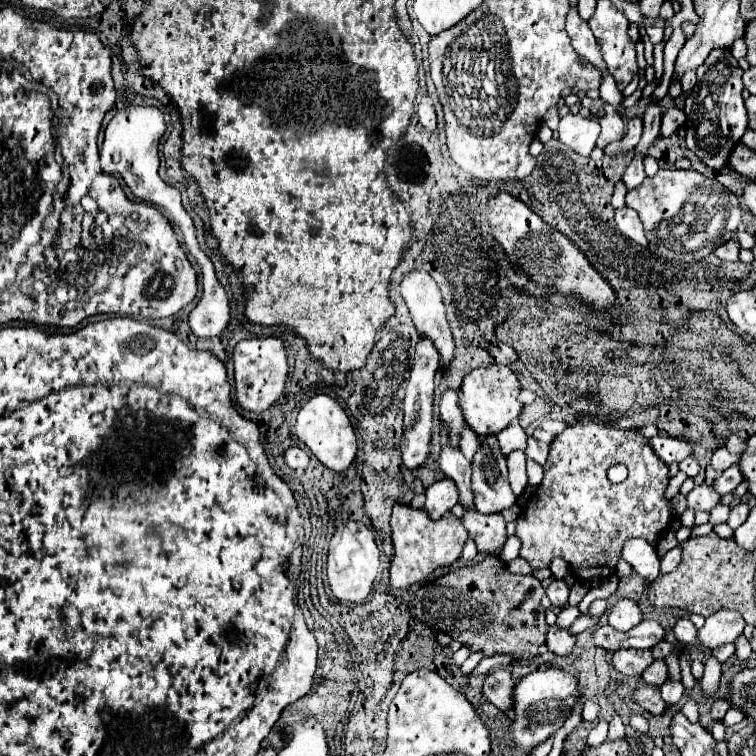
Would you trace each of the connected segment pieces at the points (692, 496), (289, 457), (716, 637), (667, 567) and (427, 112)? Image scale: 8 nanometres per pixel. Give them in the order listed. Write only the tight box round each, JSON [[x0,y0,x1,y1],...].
[[686,486,720,512],[284,446,310,470],[698,610,746,650],[660,544,682,572],[416,102,436,132]]

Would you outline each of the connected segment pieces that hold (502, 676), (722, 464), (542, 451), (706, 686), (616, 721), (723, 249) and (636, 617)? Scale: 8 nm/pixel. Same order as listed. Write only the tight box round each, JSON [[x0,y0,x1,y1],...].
[[484,670,516,710],[712,448,740,472],[524,436,550,464],[702,658,720,694],[608,712,624,740],[714,238,740,260],[608,598,642,630]]

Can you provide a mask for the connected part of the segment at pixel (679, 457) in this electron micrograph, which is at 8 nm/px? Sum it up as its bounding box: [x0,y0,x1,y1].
[648,436,692,466]

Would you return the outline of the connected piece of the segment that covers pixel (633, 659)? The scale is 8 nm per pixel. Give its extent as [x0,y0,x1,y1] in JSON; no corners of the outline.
[611,649,652,676]

